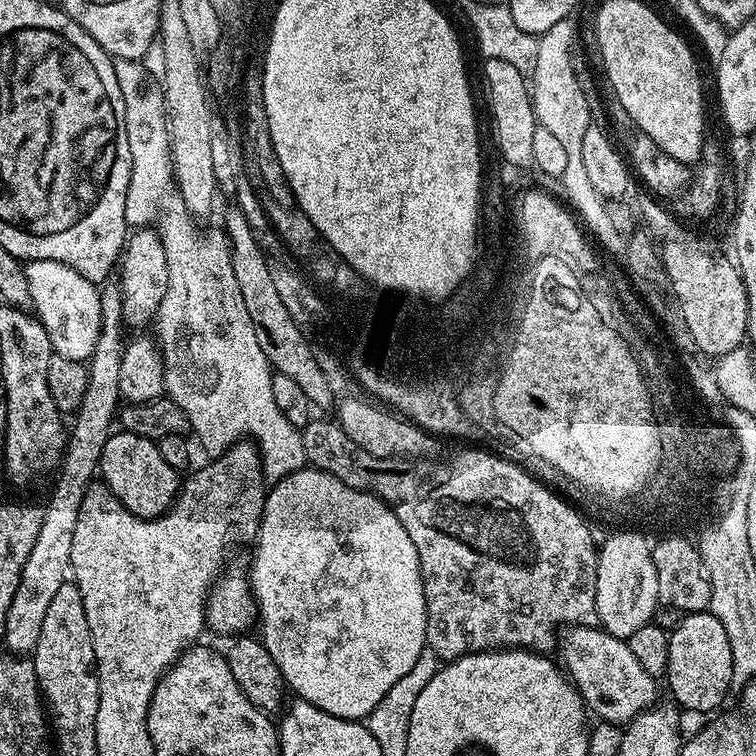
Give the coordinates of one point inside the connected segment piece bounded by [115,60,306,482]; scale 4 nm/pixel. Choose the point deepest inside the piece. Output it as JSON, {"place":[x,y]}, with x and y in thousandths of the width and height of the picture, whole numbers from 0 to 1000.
{"place":[282,485]}

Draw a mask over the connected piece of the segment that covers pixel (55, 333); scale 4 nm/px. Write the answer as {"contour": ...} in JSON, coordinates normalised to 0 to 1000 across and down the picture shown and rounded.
{"contour":[[[38,344],[32,349],[34,373],[40,378],[42,407],[58,427],[73,470],[115,479],[124,468],[132,440],[132,381],[108,368],[103,357],[70,344]]]}

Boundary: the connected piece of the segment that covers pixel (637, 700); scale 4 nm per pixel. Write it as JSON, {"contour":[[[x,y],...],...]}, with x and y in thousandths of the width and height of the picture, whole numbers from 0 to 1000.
{"contour":[[[747,825],[738,836],[739,862],[750,893],[772,925],[774,938],[790,954],[825,960],[845,942],[853,942],[869,930],[869,901],[849,884],[829,845],[807,839],[792,828]]]}

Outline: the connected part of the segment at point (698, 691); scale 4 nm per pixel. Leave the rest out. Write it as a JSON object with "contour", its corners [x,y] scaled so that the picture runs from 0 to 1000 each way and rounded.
{"contour":[[[942,808],[934,810],[911,810],[903,816],[905,820],[894,832],[888,832],[884,849],[885,849],[885,876],[881,888],[881,898],[884,897],[884,910],[889,914],[888,925],[893,927],[901,938],[911,937],[915,942],[942,942],[958,925],[963,921],[963,910],[970,909],[968,903],[968,866],[966,865],[966,851],[964,845],[960,844],[960,832],[955,829],[955,823],[950,823],[950,817]]]}

